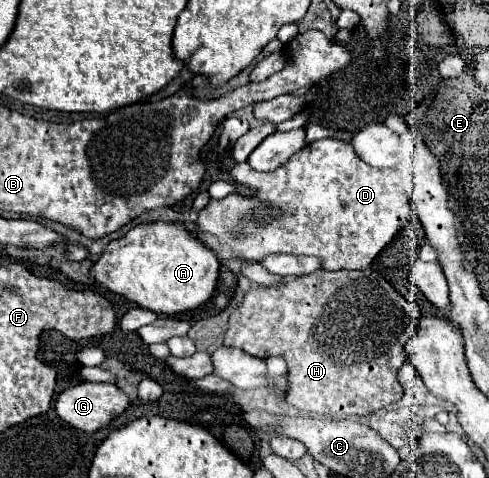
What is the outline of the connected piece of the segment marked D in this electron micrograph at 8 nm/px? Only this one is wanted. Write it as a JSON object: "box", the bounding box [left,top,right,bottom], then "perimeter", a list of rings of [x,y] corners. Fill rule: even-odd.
{"box":[191,139,413,271],"perimeter":[[[321,139],[315,143],[305,145],[301,151],[297,151],[285,165],[281,165],[277,171],[269,171],[269,173],[257,173],[253,171],[247,163],[239,163],[231,169],[231,177],[237,185],[243,185],[251,191],[251,195],[241,195],[241,193],[231,193],[219,201],[211,199],[207,207],[203,207],[199,211],[197,223],[195,223],[195,231],[191,231],[205,247],[209,247],[217,259],[247,259],[247,261],[261,261],[265,255],[269,253],[291,253],[291,255],[307,255],[307,257],[317,257],[321,259],[321,269],[325,271],[339,271],[339,269],[367,269],[371,265],[371,261],[393,240],[395,235],[405,227],[405,223],[411,219],[413,207],[411,201],[403,189],[401,177],[397,169],[377,169],[377,167],[369,167],[367,163],[363,163],[353,147],[345,141],[339,139]]]}

